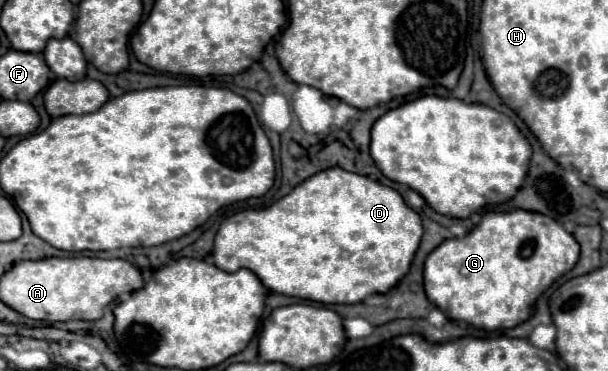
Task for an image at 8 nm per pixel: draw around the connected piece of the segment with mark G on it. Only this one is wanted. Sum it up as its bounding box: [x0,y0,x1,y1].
[423,210,577,330]

